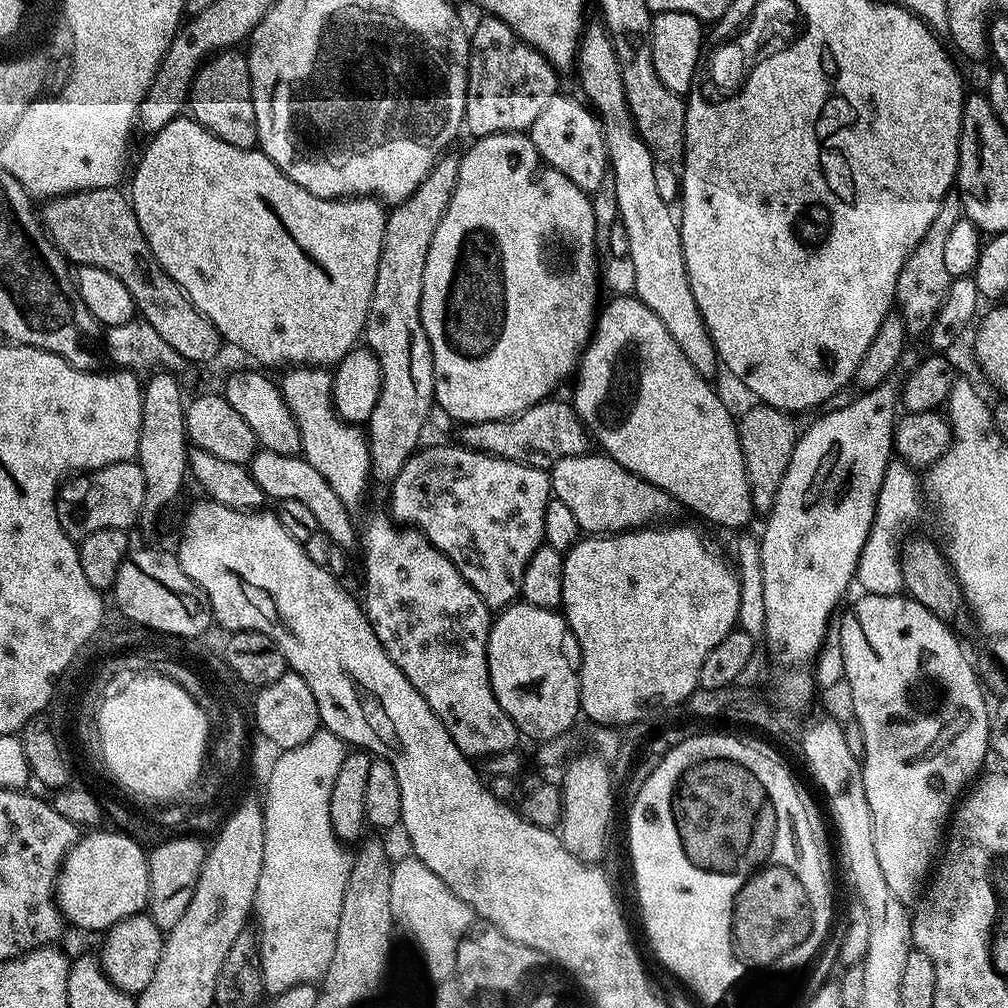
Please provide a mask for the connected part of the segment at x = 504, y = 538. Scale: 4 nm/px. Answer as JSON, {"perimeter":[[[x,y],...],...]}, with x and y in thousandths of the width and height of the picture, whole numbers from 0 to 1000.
{"perimeter":[[[455,438],[449,440],[433,440],[430,444],[418,443],[410,448],[404,458],[399,462],[399,466],[390,476],[387,477],[389,484],[389,505],[387,511],[394,521],[412,522],[416,527],[420,528],[422,534],[433,543],[438,550],[442,550],[442,554],[446,554],[446,558],[450,558],[450,562],[458,569],[458,573],[462,573],[462,577],[466,577],[466,581],[470,581],[470,585],[478,593],[478,597],[485,605],[499,605],[509,598],[516,591],[516,582],[518,581],[518,569],[521,568],[522,558],[526,556],[530,550],[530,546],[534,546],[540,539],[540,514],[542,510],[542,502],[548,492],[548,477],[545,469],[539,464],[527,464],[525,460],[515,460],[509,456],[499,456],[497,452],[487,452],[481,448],[471,448],[468,444],[462,444]]]}

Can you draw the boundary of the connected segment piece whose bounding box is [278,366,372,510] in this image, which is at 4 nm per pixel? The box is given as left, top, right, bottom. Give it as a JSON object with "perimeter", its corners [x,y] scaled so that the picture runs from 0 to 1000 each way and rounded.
{"perimeter":[[[290,363],[285,366],[282,374],[277,374],[276,382],[278,391],[284,403],[288,405],[288,411],[294,420],[296,431],[300,435],[298,447],[300,455],[308,458],[323,478],[327,478],[327,486],[339,494],[339,498],[346,504],[352,505],[352,500],[361,492],[361,487],[367,481],[367,461],[369,455],[365,449],[365,434],[360,424],[345,421],[333,412],[332,405],[329,404],[329,369],[321,363]]]}

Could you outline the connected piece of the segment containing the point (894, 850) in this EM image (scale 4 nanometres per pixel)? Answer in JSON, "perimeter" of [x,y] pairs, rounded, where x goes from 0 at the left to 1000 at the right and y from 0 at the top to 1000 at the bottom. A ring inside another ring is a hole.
{"perimeter":[[[853,589],[845,599],[845,604],[832,616],[834,627],[835,653],[838,654],[837,674],[841,675],[846,685],[848,713],[854,718],[855,732],[858,734],[858,744],[855,751],[857,763],[857,779],[859,780],[859,796],[863,796],[865,822],[867,823],[867,843],[871,847],[871,856],[875,859],[875,867],[879,871],[879,879],[887,883],[887,887],[899,899],[910,892],[923,862],[931,849],[938,818],[953,793],[954,787],[969,773],[976,753],[981,753],[980,716],[982,713],[982,698],[976,695],[977,684],[968,674],[968,664],[965,656],[956,652],[952,639],[948,636],[945,624],[933,615],[919,601],[912,599],[900,589],[876,591],[875,589]]]}

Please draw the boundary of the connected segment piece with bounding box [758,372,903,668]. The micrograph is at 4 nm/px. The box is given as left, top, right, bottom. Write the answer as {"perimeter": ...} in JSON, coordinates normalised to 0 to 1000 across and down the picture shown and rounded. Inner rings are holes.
{"perimeter":[[[888,369],[871,384],[849,391],[853,393],[842,396],[834,405],[818,408],[818,413],[793,430],[784,462],[766,507],[761,509],[758,533],[752,537],[758,581],[758,641],[765,654],[778,661],[790,663],[811,652],[825,615],[823,611],[848,574],[855,542],[859,542],[866,520],[869,492],[885,456],[886,427],[895,385],[896,374]]]}

